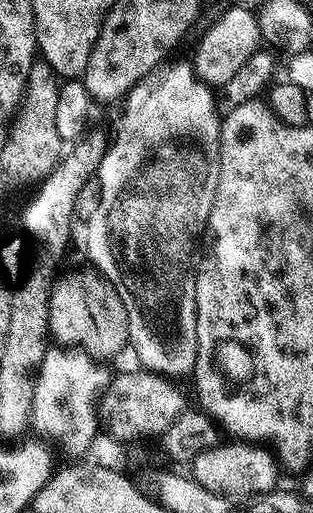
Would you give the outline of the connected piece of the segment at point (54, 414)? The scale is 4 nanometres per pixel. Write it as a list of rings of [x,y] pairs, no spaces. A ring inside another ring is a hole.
[[[63,345],[49,346],[48,352],[44,354],[40,369],[35,374],[31,426],[34,431],[36,427],[37,433],[41,435],[37,436],[51,444],[57,452],[60,450],[64,455],[84,457],[84,454],[91,449],[92,442],[96,439],[96,429],[98,431],[98,396],[108,386],[110,380],[110,372],[108,373],[104,367],[107,366],[101,365],[85,351],[69,349]]]

